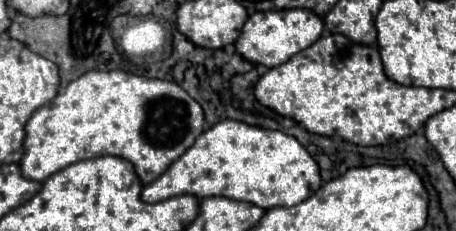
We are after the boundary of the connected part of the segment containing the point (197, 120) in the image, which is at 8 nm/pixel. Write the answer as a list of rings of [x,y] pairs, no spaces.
[[[88,70],[80,78],[72,80],[68,88],[64,88],[52,102],[32,114],[26,124],[24,156],[20,160],[20,168],[24,178],[44,182],[48,176],[60,172],[74,162],[96,156],[118,156],[134,164],[142,184],[150,184],[192,146],[202,130],[204,112],[200,104],[176,82],[136,76],[122,70]]]

